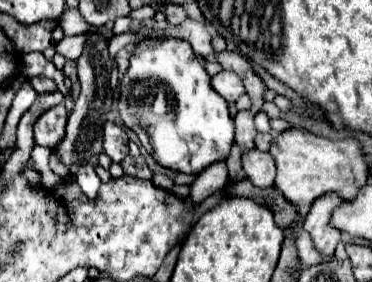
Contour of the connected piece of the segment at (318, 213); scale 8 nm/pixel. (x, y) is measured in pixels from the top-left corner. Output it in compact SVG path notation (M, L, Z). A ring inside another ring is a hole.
M324 194L312 204L308 216L302 222L304 230L312 236L314 248L324 256L332 256L336 244L340 242L340 232L328 224L330 214L338 204L342 204L342 198L338 198L338 194Z

